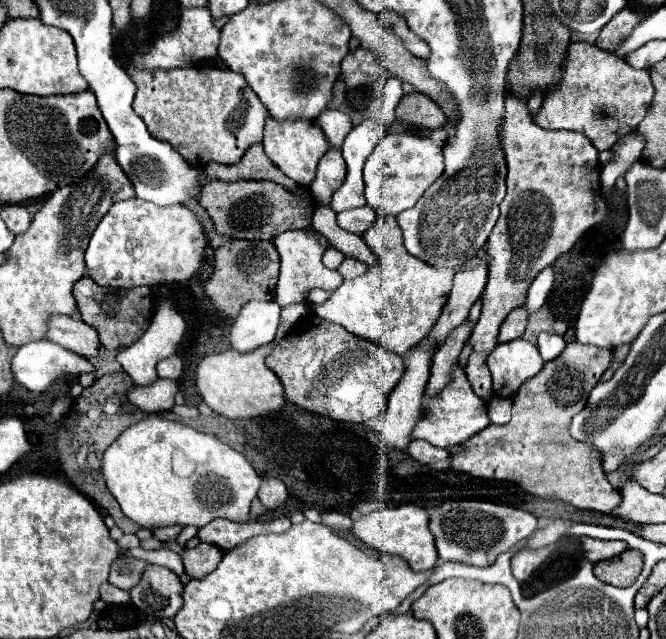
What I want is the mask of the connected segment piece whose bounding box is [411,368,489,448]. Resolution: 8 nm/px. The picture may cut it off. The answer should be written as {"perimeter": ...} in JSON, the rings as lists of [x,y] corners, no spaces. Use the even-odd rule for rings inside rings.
{"perimeter":[[[461,368],[453,370],[451,382],[447,384],[447,388],[443,388],[443,392],[439,396],[435,396],[435,398],[425,396],[423,398],[423,408],[427,408],[427,412],[417,422],[411,436],[427,440],[427,442],[431,442],[433,446],[439,446],[439,448],[459,446],[467,438],[471,438],[473,434],[483,430],[485,426],[489,426],[489,418],[487,418],[487,410],[483,406],[483,400],[475,396],[475,392],[469,386],[469,380],[467,380],[467,376]]]}

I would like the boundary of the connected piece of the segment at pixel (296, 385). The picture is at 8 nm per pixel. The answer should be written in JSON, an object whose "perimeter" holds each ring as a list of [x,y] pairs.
{"perimeter":[[[307,314],[265,358],[265,364],[277,374],[285,388],[285,400],[297,404],[303,410],[341,420],[341,422],[367,422],[379,416],[387,406],[387,396],[397,386],[405,372],[403,358],[387,352],[383,346],[351,336],[345,328],[325,322],[315,314]]]}

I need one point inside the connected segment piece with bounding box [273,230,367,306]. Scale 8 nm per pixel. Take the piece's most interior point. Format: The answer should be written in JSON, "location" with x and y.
{"location":[302,270]}

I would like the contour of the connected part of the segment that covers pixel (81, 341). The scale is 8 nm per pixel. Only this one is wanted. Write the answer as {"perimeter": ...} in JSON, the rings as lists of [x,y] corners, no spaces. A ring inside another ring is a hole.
{"perimeter":[[[49,316],[49,330],[45,334],[47,340],[79,354],[79,356],[97,356],[99,338],[97,332],[79,318],[73,316]]]}

